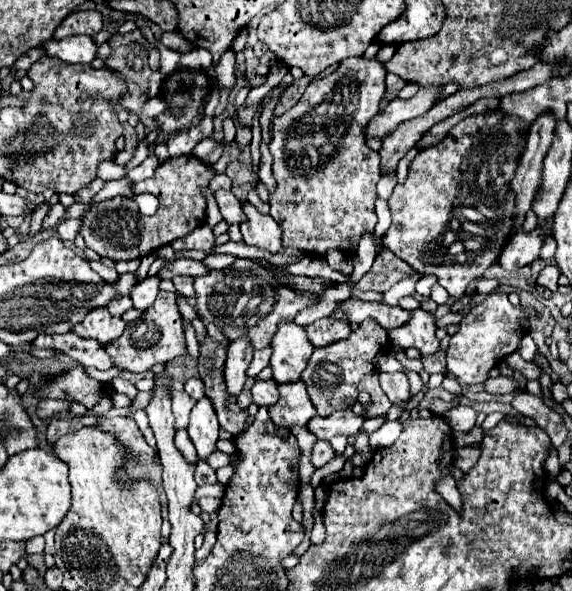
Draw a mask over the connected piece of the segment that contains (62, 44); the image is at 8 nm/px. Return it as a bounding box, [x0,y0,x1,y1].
[43,35,97,63]

